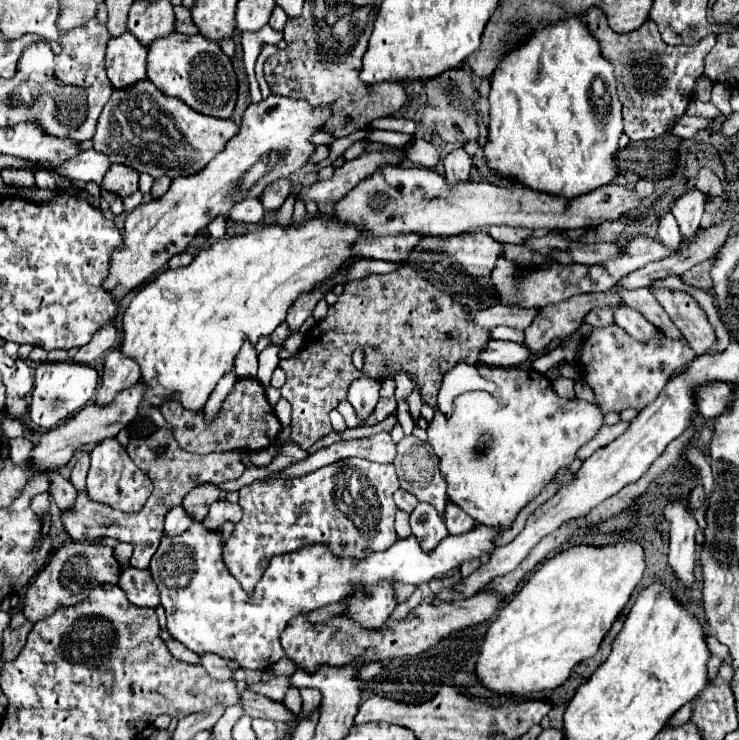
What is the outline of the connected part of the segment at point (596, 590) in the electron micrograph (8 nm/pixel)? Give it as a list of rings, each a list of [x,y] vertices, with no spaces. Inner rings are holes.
[[[619,538],[617,544],[605,548],[593,548],[587,544],[571,546],[543,562],[541,568],[533,572],[533,576],[523,584],[523,588],[487,628],[475,664],[475,674],[477,678],[481,678],[481,684],[495,694],[513,696],[527,696],[561,686],[569,678],[575,664],[597,654],[601,640],[605,638],[615,618],[629,602],[631,592],[643,578],[643,570],[643,546],[629,538]]]

